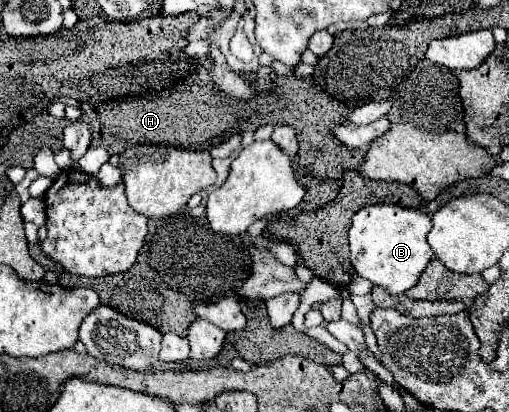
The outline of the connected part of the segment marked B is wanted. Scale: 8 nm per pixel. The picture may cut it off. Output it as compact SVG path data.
M376 204L358 210L352 216L352 226L348 230L350 260L356 274L368 278L374 286L384 286L392 296L404 294L418 284L420 274L434 256L426 242L430 228L432 218L426 212L402 208L398 204Z

